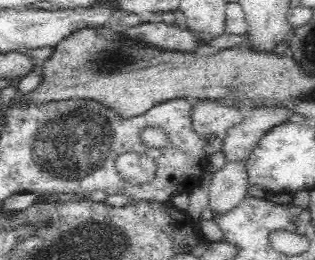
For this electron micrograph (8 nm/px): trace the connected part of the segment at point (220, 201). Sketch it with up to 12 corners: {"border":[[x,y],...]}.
{"border":[[227,160],[213,174],[209,206],[234,208],[249,185],[247,160]]}

